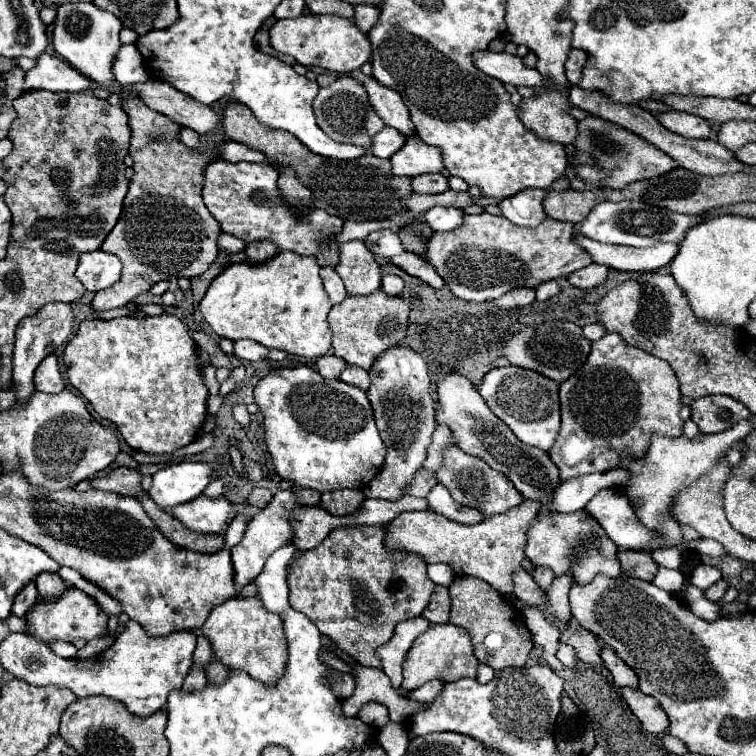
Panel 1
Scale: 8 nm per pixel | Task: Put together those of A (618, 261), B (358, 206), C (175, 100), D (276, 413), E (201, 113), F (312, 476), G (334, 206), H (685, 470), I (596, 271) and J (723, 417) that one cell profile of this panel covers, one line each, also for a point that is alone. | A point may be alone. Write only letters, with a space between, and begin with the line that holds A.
A
B G
C E
D F
H
I
J

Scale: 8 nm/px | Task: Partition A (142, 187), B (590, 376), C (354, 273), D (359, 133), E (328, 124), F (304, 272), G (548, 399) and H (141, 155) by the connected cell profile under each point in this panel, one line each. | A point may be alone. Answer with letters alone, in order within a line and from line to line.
A H
B
C
D E
F
G

